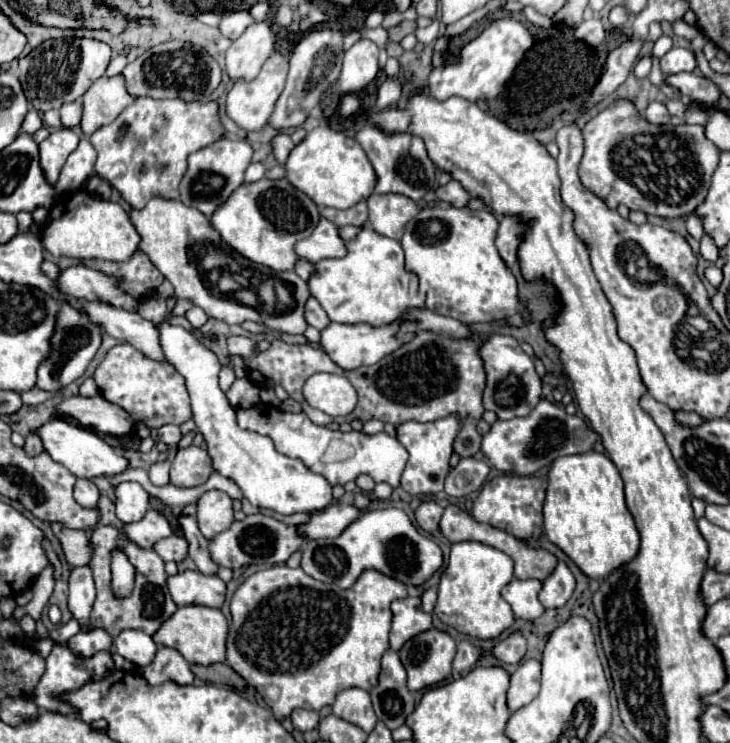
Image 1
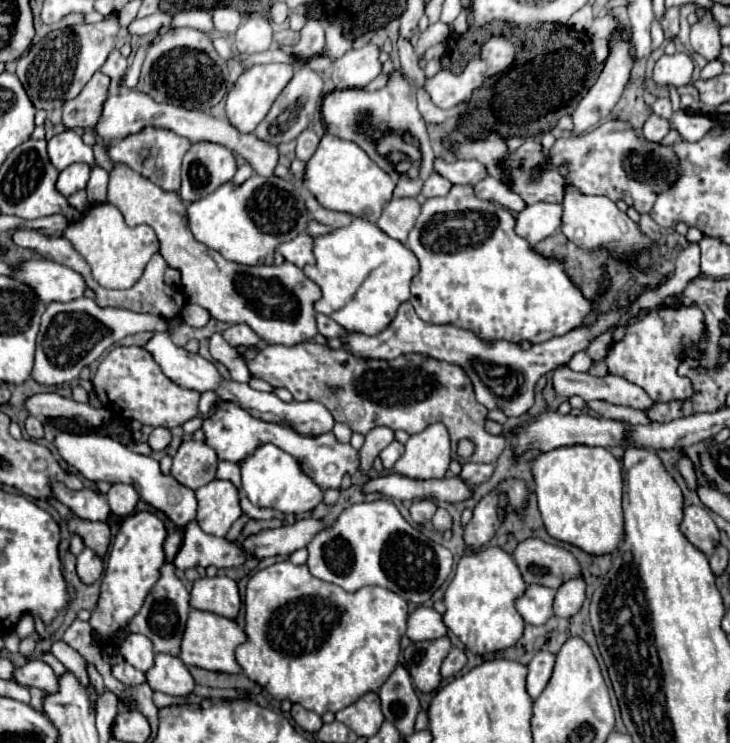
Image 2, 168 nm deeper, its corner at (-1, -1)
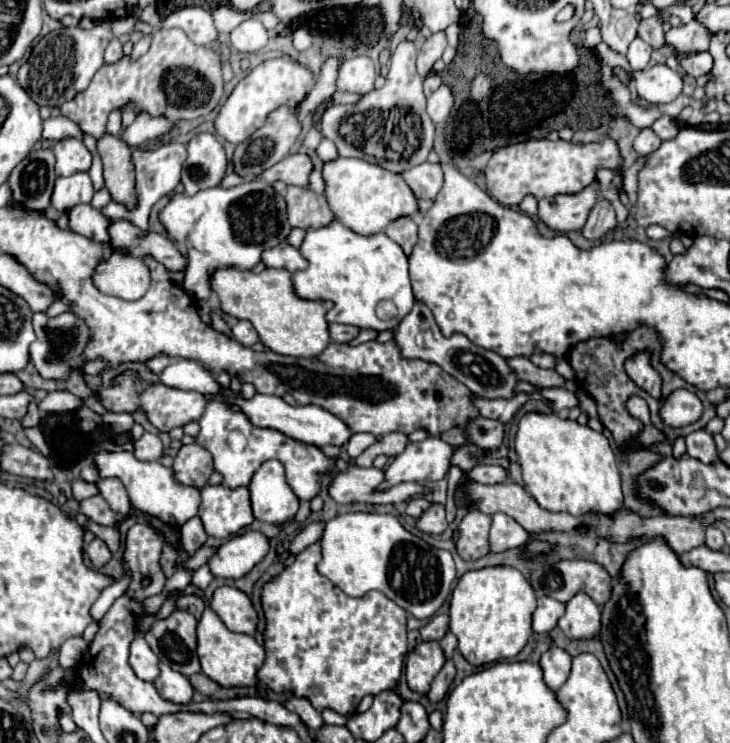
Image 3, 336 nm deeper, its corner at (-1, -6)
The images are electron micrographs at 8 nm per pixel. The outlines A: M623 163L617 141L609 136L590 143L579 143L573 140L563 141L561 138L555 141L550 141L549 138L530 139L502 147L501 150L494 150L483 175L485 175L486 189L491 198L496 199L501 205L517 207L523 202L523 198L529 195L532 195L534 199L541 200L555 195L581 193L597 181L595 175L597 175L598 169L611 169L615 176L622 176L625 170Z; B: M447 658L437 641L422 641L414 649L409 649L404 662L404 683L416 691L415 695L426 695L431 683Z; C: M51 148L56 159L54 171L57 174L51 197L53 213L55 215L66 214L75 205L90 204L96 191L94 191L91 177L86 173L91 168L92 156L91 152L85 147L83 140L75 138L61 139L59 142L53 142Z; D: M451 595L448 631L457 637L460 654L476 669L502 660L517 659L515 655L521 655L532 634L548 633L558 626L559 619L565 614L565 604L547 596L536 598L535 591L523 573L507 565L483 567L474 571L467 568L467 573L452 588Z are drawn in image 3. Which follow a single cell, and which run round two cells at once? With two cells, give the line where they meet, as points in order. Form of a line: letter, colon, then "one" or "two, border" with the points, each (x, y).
A: one
B: one
C: two, border (85, 172), (79, 170), (71, 174), (57, 176)
D: two, border (536, 598), (536, 606), (530, 617), (531, 630), (534, 633)

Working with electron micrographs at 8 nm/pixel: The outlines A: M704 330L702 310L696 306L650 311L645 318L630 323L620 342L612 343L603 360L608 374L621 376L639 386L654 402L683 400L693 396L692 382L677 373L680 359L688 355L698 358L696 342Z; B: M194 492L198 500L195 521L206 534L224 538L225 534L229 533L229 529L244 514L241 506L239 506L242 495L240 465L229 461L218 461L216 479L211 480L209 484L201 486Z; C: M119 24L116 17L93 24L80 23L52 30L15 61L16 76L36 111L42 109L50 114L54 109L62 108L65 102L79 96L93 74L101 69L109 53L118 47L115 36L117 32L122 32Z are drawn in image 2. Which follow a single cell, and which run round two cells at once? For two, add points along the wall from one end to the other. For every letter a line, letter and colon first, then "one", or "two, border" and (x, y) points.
A: one
B: two, border (216, 479), (228, 479), (241, 494)
C: one

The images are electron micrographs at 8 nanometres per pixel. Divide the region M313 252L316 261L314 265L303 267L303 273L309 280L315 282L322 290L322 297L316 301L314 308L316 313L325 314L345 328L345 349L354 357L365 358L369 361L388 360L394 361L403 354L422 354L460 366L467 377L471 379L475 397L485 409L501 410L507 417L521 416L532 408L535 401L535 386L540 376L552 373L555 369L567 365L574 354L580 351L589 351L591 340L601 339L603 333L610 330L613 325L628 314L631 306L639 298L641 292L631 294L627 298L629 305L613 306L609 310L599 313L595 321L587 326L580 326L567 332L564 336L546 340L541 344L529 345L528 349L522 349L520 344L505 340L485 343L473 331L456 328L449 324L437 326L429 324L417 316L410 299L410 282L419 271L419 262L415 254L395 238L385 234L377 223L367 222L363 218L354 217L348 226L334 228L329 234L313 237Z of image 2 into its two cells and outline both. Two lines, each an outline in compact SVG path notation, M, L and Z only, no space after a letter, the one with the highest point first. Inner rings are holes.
M354 217L348 226L334 228L324 236L314 236L313 252L316 259L314 265L307 265L302 270L305 276L322 290L322 297L314 305L315 311L338 322L347 334L379 334L395 318L400 304L410 299L410 282L419 271L417 257L406 244L385 234L377 223Z
M641 292L631 294L627 298L629 305L627 306L613 306L609 310L599 313L595 317L595 321L591 322L587 326L580 326L567 332L564 336L558 336L552 338L552 340L546 340L541 342L541 344L529 345L528 349L522 349L520 344L507 342L505 340L495 341L490 343L485 343L473 331L463 330L463 328L456 328L456 326L451 326L449 324L437 326L435 324L429 324L417 316L411 302L402 302L397 310L395 318L386 326L385 330L375 334L374 336L369 336L361 333L350 333L344 336L345 349L353 354L354 357L365 358L369 361L376 360L388 360L394 361L403 354L422 354L429 356L429 358L435 358L435 360L441 360L443 362L448 362L448 364L454 364L454 366L460 366L467 377L471 379L473 385L473 390L475 391L475 397L479 404L485 406L485 409L501 410L507 417L511 416L521 416L527 413L529 409L532 408L535 401L535 386L537 380L540 376L546 377L546 374L552 373L555 369L567 365L569 360L574 354L580 351L589 351L591 340L601 339L603 333L610 330L613 325L622 318L623 315L628 314L628 310L631 306L635 305L635 301L639 298Z

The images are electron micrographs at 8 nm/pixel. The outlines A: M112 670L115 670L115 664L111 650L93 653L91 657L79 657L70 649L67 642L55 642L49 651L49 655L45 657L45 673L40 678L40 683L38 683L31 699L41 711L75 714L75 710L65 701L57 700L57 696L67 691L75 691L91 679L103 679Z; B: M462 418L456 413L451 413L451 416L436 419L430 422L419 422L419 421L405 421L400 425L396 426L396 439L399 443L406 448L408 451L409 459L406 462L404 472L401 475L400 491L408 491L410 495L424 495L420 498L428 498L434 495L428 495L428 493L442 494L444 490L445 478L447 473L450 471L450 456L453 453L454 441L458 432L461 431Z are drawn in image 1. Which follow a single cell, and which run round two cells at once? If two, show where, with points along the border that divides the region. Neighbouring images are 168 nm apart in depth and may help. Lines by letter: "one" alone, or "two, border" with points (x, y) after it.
A: one
B: one

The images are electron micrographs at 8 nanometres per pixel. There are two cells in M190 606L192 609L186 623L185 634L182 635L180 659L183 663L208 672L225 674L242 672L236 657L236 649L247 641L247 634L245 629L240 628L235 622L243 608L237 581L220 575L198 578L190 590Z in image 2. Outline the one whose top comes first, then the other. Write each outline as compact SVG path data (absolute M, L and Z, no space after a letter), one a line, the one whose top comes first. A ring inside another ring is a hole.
M220 575L200 577L190 590L190 606L235 621L243 608L243 599L237 581Z
M191 609L185 634L182 635L180 659L186 665L196 666L208 672L237 674L242 672L242 668L236 657L236 649L246 641L245 629L240 628L234 620L213 612Z

